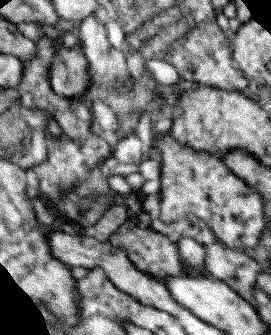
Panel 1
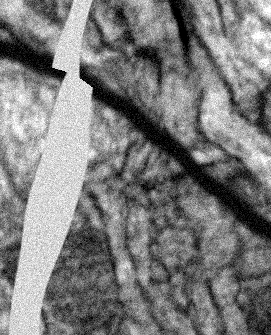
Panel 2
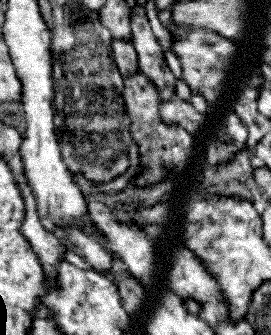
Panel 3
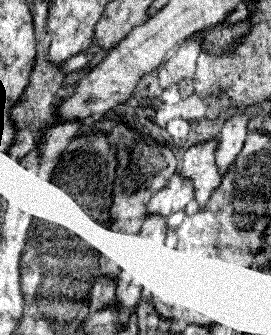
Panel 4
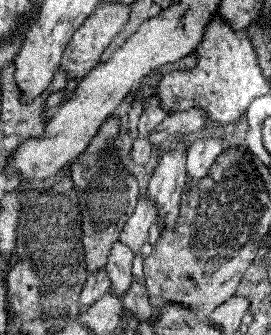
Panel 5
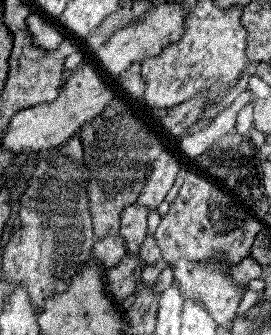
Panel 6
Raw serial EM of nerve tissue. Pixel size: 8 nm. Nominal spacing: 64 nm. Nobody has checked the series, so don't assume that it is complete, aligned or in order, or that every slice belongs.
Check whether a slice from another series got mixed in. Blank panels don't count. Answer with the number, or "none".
none

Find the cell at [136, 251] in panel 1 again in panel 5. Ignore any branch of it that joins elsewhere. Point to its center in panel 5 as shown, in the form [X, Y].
[83, 54]

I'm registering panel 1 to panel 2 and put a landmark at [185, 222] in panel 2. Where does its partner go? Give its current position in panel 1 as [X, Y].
[79, 116]

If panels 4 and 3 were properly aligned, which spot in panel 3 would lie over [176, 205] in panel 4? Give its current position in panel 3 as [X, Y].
[191, 119]

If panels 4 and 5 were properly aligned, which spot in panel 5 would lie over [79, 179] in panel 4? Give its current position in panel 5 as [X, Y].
[50, 217]

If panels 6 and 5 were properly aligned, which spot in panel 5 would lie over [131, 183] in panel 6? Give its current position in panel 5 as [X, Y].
[117, 215]

